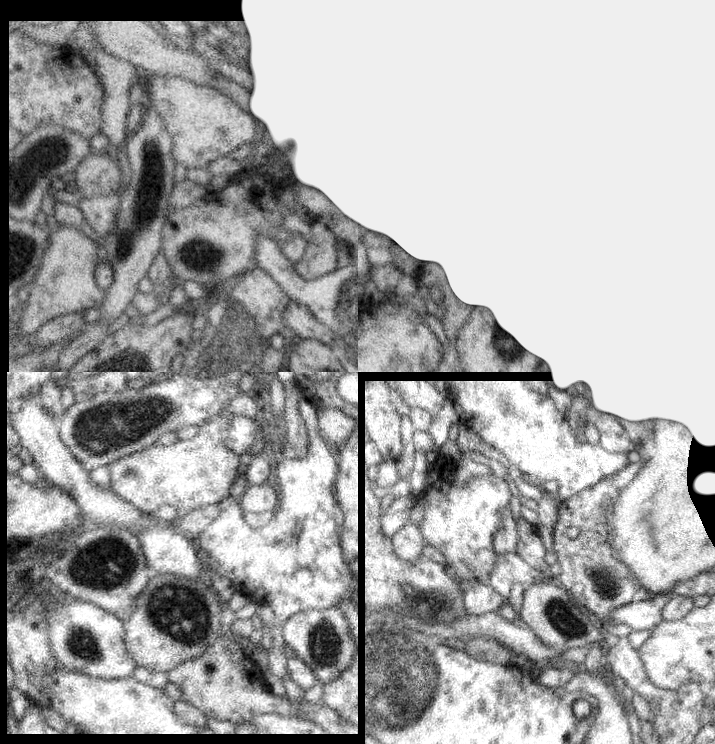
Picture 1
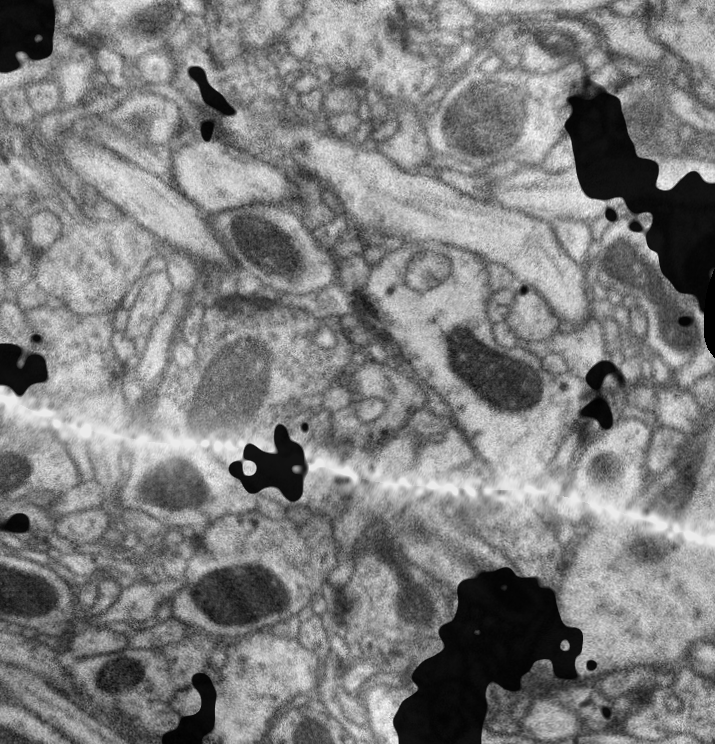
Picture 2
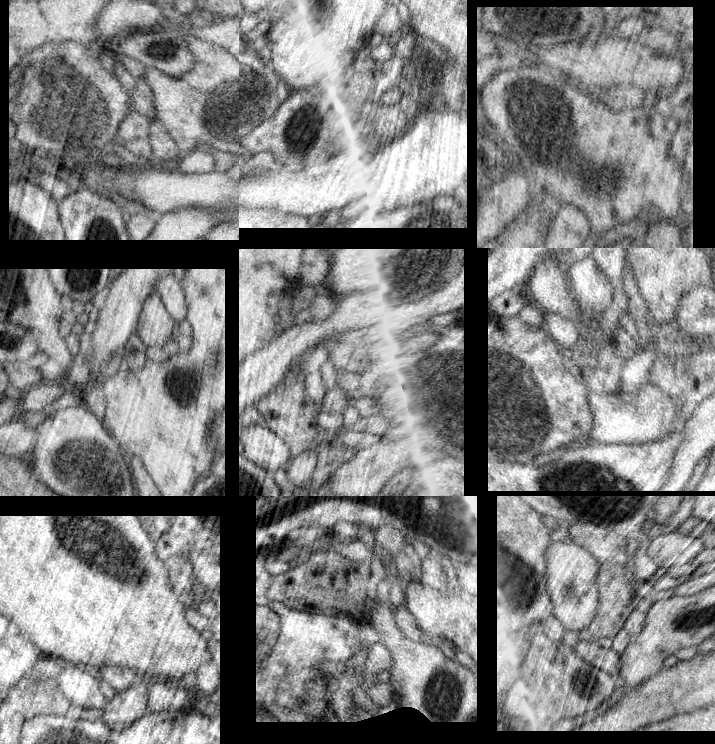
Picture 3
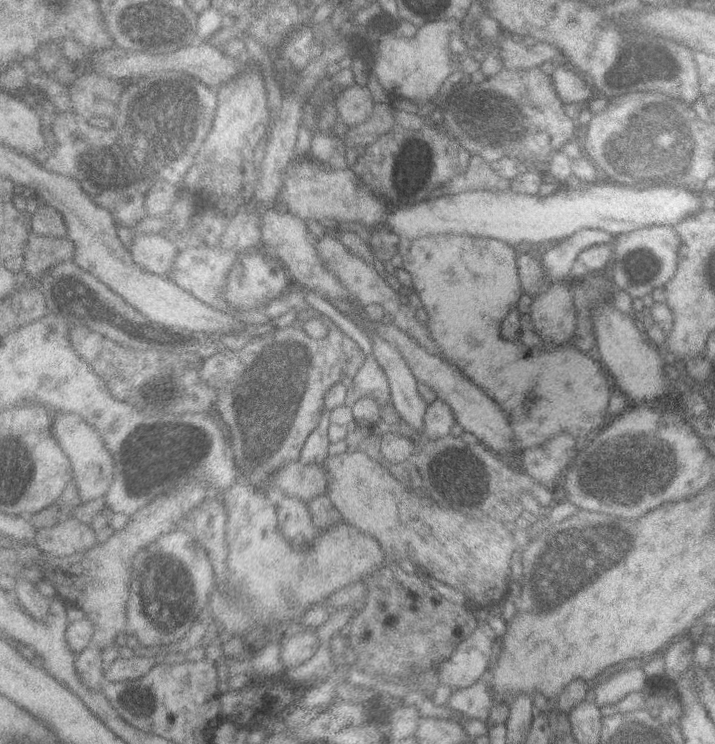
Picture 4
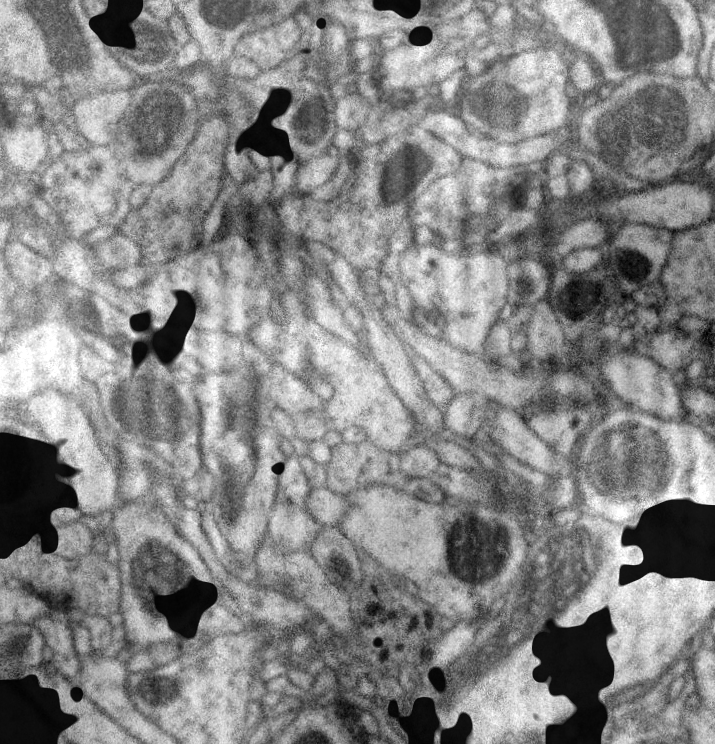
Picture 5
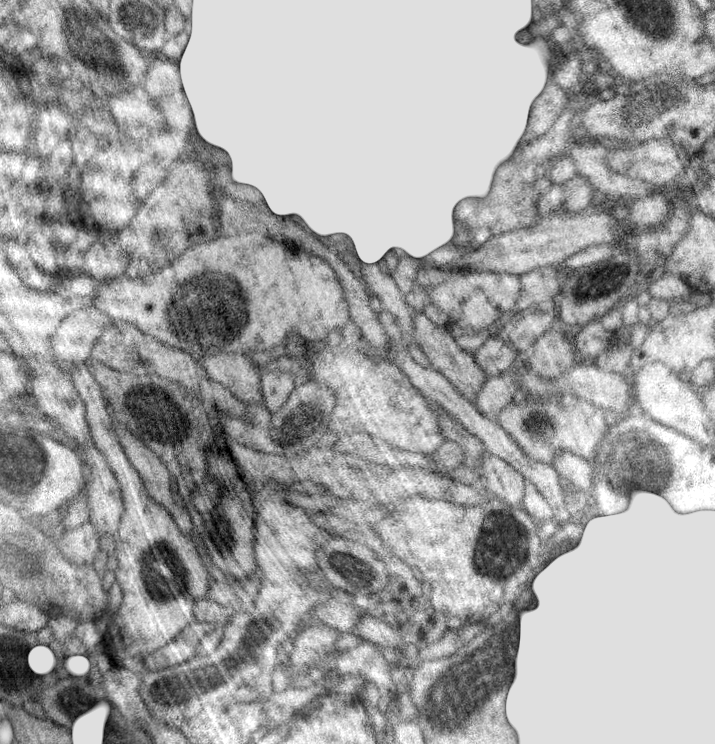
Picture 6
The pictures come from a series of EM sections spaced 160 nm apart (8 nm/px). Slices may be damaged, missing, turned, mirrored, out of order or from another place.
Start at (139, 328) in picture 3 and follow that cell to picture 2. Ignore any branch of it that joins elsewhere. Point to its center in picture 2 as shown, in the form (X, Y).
(532, 319)

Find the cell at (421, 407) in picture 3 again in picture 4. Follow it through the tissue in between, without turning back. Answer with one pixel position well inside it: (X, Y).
(280, 384)

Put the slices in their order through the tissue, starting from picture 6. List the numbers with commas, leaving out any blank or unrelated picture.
6, 5, 4, 3, 2, 1

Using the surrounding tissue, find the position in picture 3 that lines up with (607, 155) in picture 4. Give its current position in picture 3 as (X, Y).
(109, 119)

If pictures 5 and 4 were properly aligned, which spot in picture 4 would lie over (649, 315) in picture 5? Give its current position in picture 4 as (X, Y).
(666, 312)

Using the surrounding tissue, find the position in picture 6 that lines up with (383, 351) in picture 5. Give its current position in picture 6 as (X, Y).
(390, 359)

